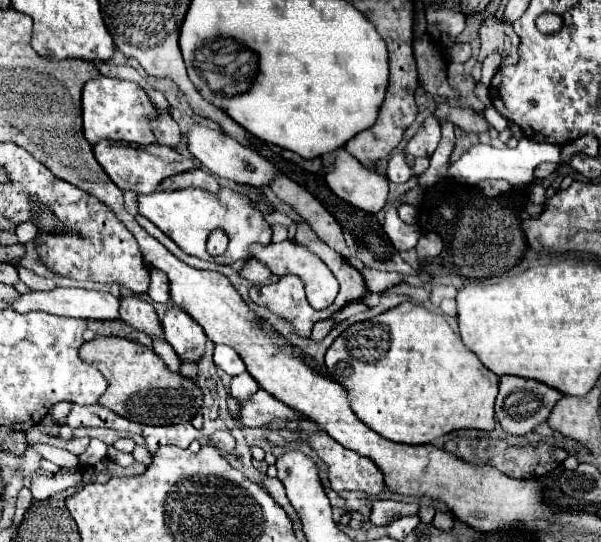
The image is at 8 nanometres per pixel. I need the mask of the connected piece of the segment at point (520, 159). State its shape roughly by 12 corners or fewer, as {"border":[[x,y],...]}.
{"border":[[523,136],[516,148],[473,145],[447,171],[461,185],[533,181],[561,147]]}

